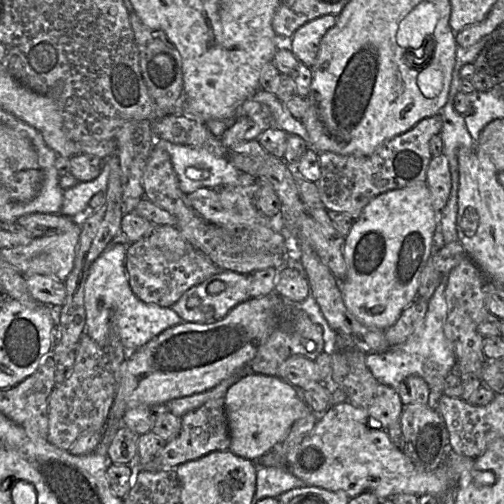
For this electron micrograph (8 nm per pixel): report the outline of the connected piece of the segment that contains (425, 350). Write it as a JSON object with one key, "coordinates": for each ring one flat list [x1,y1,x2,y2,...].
{"coordinates":[[444,274,435,288,420,326,407,340,399,345,388,348,382,353,365,354,365,364,375,379,384,385,390,386,397,391,400,382,410,375,420,376,428,385,428,406,438,410,438,402,443,394,445,377,454,369,455,354,451,342,446,338,443,331,443,323,446,316,446,302,444,298,445,286,448,274]]}

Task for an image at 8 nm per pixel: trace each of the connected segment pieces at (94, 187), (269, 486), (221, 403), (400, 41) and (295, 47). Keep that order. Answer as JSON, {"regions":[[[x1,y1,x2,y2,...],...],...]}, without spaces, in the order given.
{"regions":[[[103,162,100,174,90,182,79,182,74,187,65,190,60,214,69,218,80,218,89,201,99,192,106,192,110,169]],[[257,464,254,502,266,497,278,498,282,493,304,485,304,482,285,466]],[[224,398,209,400,201,407,187,412,181,417,181,424,179,434,167,441,152,460,142,463,142,469,152,472,175,469,180,464,201,458,210,452,229,450,230,433]],[[429,1,417,4,399,23,396,43,406,50,417,49,431,40,439,13]],[[324,15,299,27,286,44,298,61,311,68,325,33,336,23,336,16]]]}

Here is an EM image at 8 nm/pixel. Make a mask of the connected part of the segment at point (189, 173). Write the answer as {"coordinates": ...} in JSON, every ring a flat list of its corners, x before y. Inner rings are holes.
{"coordinates":[[156,140,156,146,170,155,179,188,185,194,200,188,220,188,241,180,241,173,225,157,218,157,205,148]]}

